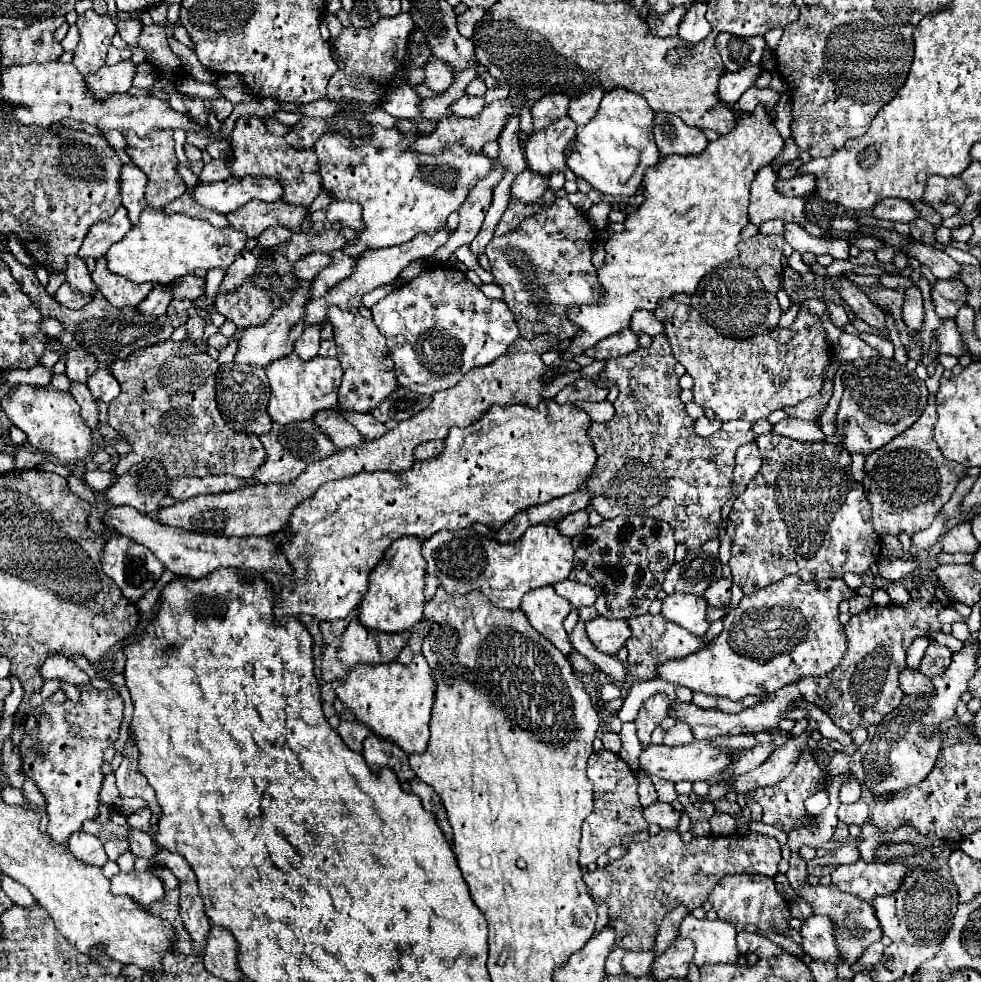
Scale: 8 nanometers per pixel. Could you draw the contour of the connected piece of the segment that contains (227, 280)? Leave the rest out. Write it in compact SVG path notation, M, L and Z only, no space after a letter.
M243 249L235 257L235 263L232 263L231 267L227 269L227 275L224 276L219 291L233 291L233 289L237 289L241 285L241 281L245 281L249 275L255 273L255 265L257 265L257 257L249 249Z

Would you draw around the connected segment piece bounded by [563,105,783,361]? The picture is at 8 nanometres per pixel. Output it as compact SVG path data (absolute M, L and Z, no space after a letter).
M757 105L753 113L739 111L735 129L729 135L721 135L717 141L709 141L699 155L669 155L659 161L657 167L649 167L645 173L645 201L625 219L625 231L609 237L605 251L605 265L597 271L607 295L603 301L587 307L569 307L569 319L581 327L581 333L571 341L563 359L571 361L597 341L619 333L629 327L631 315L637 309L653 311L659 299L669 299L673 293L693 293L703 275L723 261L731 261L739 255L737 243L741 241L741 229L747 227L749 215L749 187L761 167L769 165L783 149L783 139L773 125L763 105Z

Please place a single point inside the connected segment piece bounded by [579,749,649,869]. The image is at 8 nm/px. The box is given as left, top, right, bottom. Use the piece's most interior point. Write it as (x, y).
(617, 813)

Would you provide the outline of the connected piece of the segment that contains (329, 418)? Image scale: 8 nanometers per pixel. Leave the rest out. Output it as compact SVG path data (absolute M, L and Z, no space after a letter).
M327 409L327 411L319 411L315 413L313 421L329 435L329 439L339 447L361 447L365 443L365 439L361 437L361 433L349 423L345 421L345 417L341 417L339 411L335 409Z

